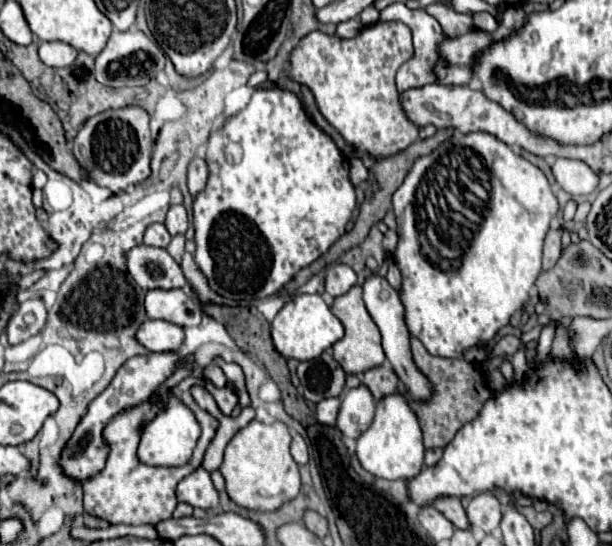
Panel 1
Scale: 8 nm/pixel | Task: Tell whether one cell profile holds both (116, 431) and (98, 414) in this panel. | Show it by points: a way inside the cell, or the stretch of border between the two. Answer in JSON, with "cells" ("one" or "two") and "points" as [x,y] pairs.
{"cells":"two","points":[[103,469],[110,452],[109,445],[104,437],[105,428],[107,428],[108,423],[117,414],[131,410],[135,406],[140,406],[143,402]]}

